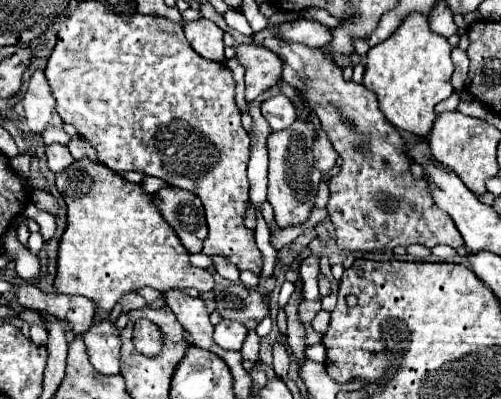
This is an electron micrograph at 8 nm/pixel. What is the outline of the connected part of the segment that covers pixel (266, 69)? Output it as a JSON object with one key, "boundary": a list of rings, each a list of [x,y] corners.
{"boundary":[[[239,45],[237,61],[245,67],[245,99],[255,101],[259,93],[273,87],[281,77],[281,59],[261,45]]]}

